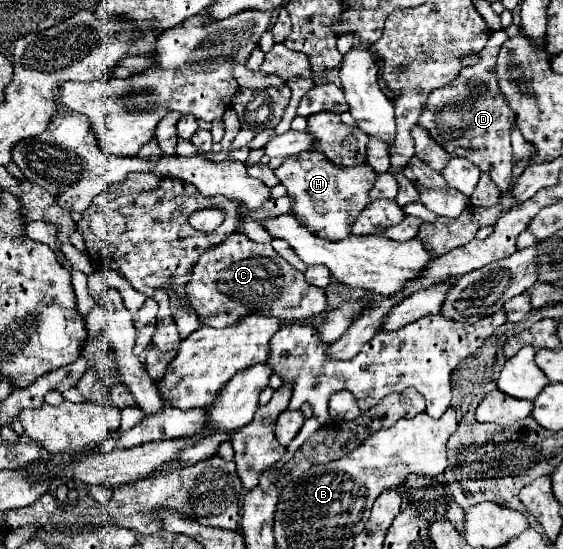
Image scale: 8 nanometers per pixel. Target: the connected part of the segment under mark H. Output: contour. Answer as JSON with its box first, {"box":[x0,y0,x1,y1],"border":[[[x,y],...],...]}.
{"box":[275,150,377,242],"border":[[[305,150],[297,156],[285,158],[283,164],[275,168],[275,174],[287,188],[287,196],[293,200],[291,214],[297,216],[297,220],[305,224],[309,232],[331,242],[343,240],[351,234],[353,220],[357,220],[361,210],[365,210],[365,206],[371,202],[369,190],[377,180],[377,172],[369,164],[349,168],[337,166],[317,150]]]}

